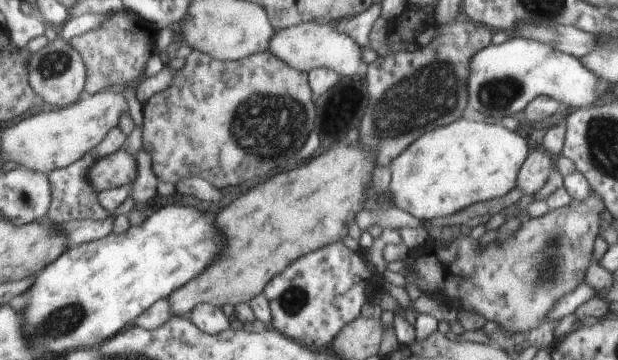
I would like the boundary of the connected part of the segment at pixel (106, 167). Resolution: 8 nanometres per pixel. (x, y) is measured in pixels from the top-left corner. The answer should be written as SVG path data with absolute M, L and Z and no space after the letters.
M119 149L105 158L99 158L87 172L89 186L99 194L102 190L111 190L125 184L133 184L137 178L137 162L129 152Z

